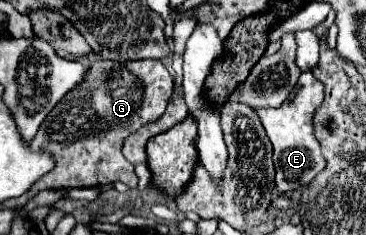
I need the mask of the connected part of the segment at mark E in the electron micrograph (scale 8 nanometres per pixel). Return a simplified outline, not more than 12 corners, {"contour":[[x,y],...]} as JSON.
{"contour":[[299,76],[289,98],[255,110],[287,194],[325,166],[313,136],[323,84]]}

